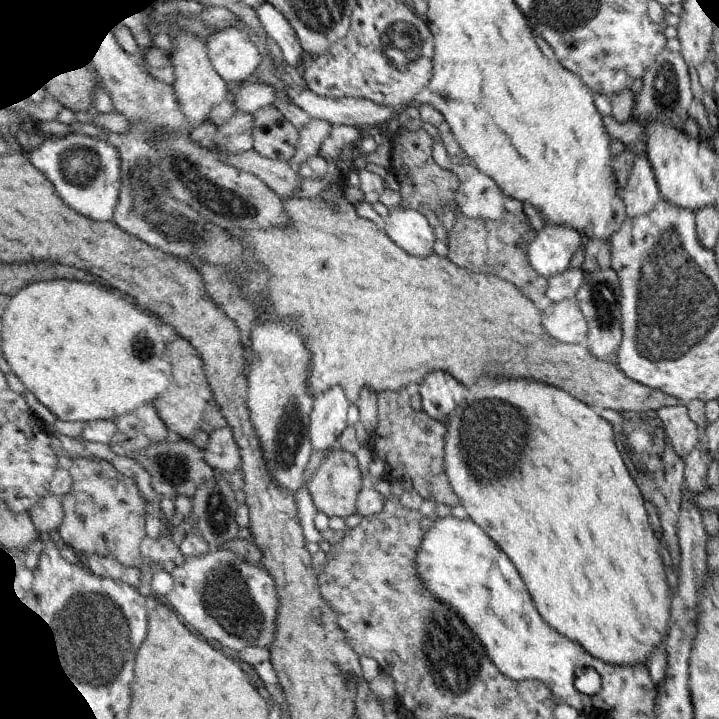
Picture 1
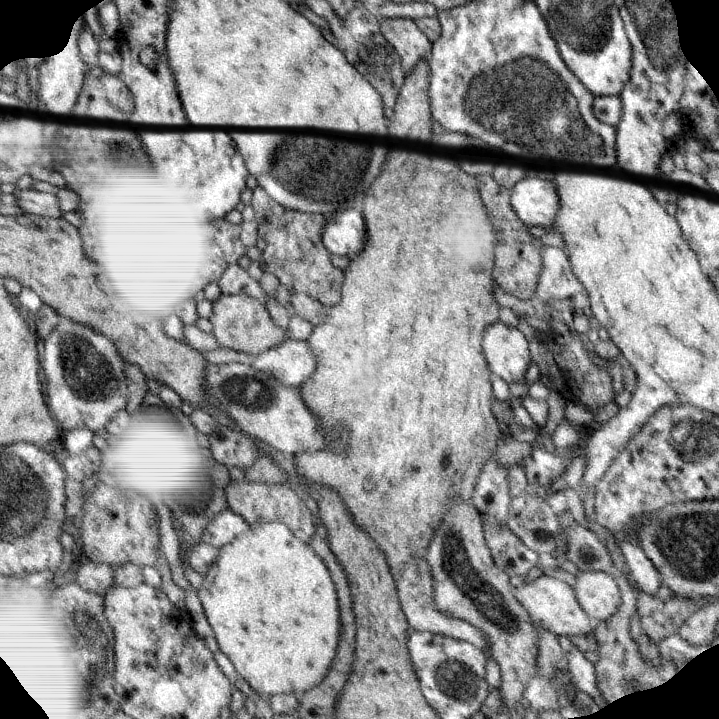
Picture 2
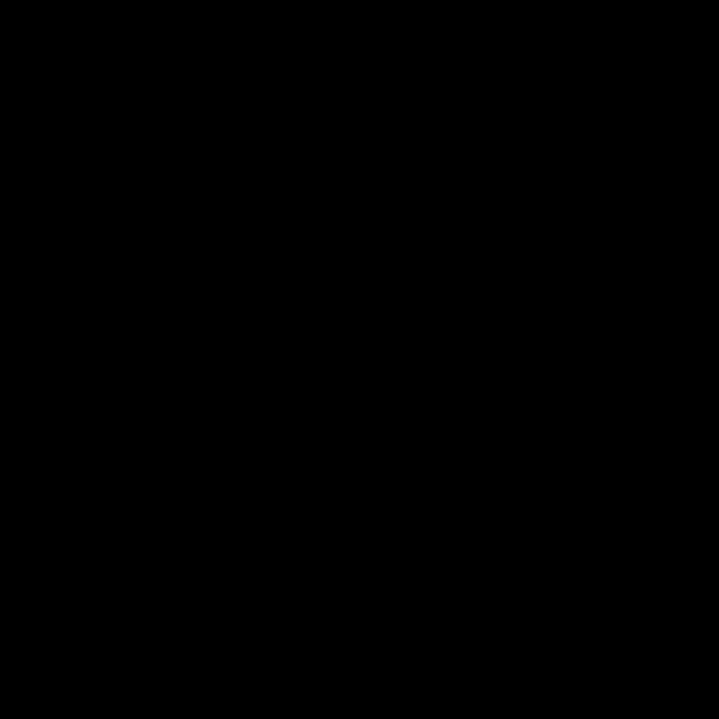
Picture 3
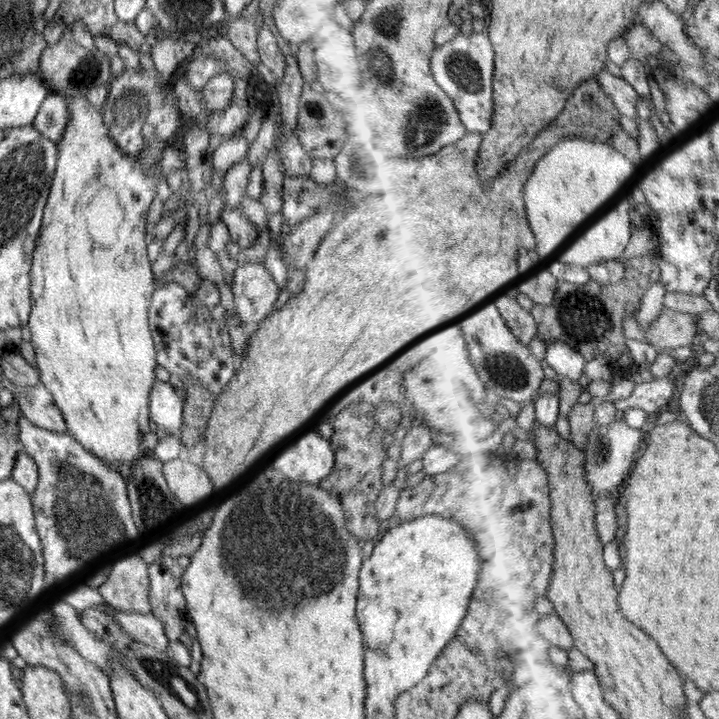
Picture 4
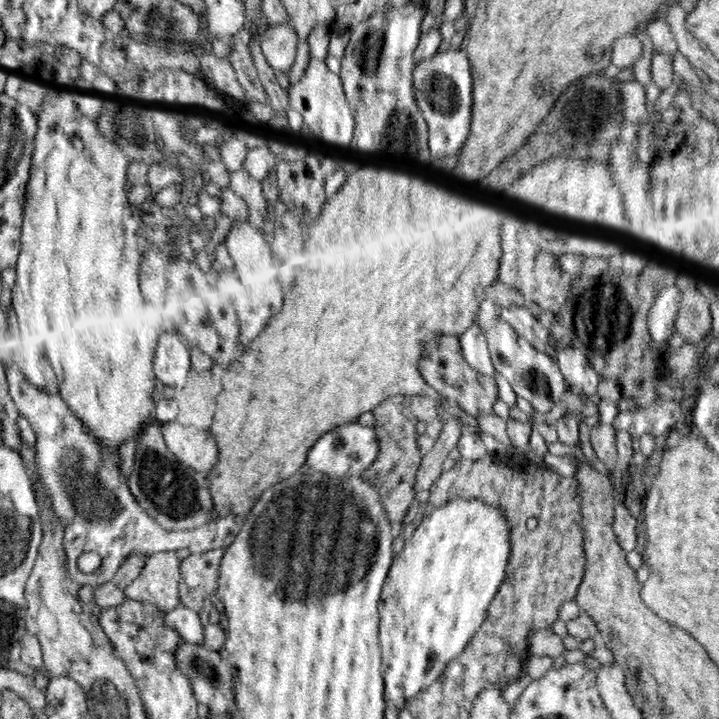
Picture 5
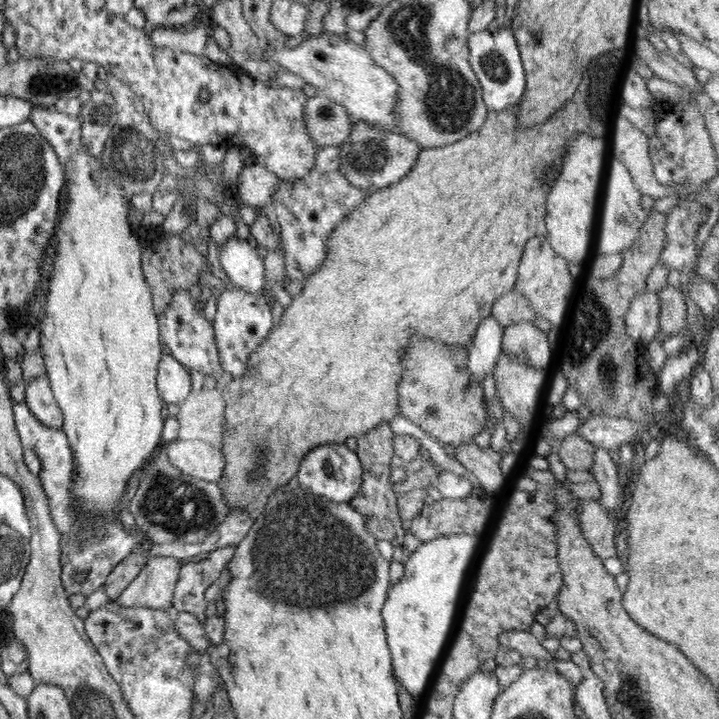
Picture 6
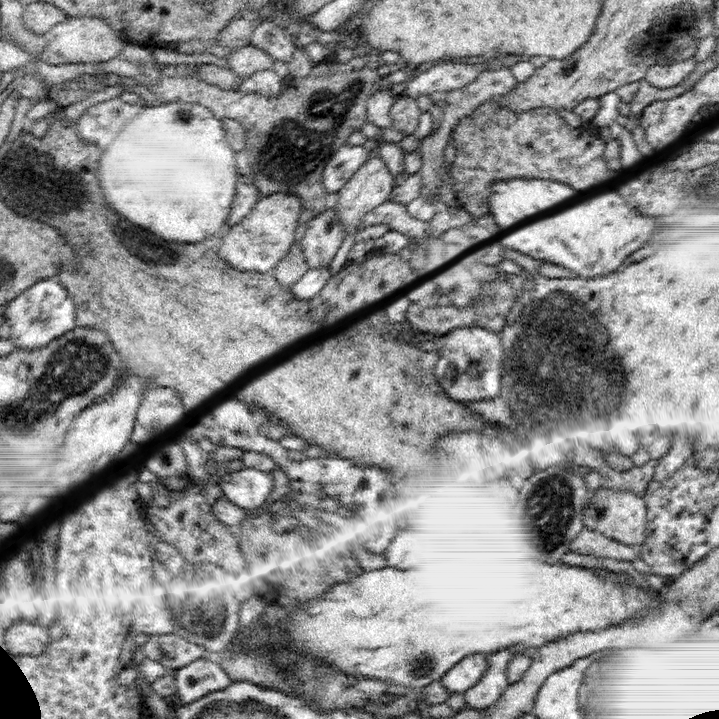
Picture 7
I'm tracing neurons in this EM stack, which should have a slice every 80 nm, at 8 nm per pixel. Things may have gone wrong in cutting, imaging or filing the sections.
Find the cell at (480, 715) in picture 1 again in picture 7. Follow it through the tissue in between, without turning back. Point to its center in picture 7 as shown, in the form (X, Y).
(497, 145)

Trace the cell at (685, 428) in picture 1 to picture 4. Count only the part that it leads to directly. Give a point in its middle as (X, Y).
(128, 591)

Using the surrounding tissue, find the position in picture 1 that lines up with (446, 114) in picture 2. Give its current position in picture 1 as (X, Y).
(628, 369)

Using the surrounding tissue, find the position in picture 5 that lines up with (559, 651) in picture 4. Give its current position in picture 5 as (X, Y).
(582, 649)

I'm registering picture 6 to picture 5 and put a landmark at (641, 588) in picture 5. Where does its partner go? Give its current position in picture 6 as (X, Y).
(618, 594)

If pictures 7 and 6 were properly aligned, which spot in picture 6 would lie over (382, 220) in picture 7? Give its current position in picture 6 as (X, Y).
(516, 421)

